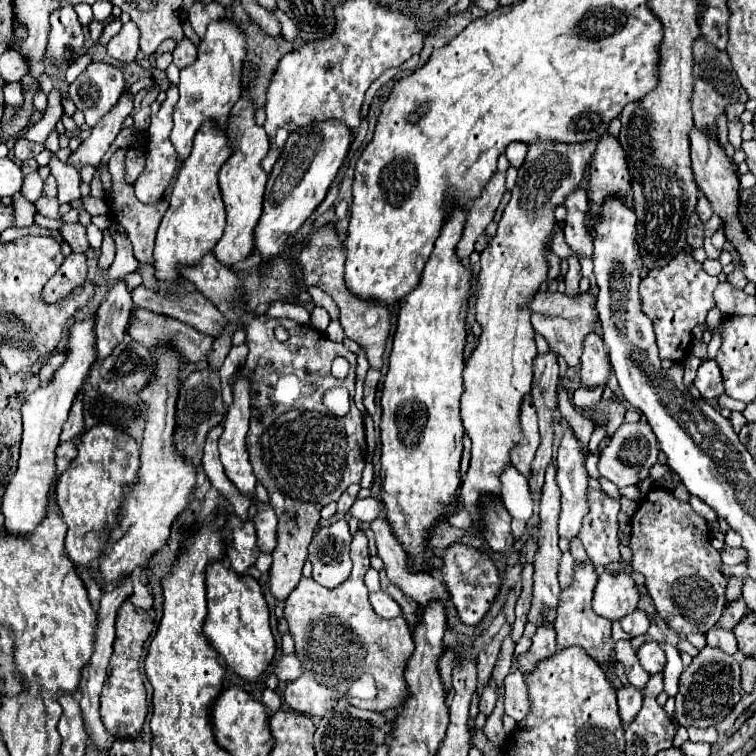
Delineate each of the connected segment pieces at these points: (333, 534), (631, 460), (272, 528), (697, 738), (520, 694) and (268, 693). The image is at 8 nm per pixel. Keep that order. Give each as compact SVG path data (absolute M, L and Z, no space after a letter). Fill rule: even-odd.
M335 521L333 525L317 529L307 559L313 565L313 579L333 589L341 585L351 573L351 557L349 557L351 533L347 521Z
M623 423L615 431L615 435L607 443L607 447L601 451L599 473L605 479L613 481L617 487L639 485L641 481L645 481L649 477L649 469L657 463L657 453L659 453L657 437L649 429L649 423L645 423L645 425L641 425L641 423Z
M255 501L257 503L257 515L253 517L255 529L257 529L257 547L263 553L273 553L277 547L277 517L271 509L271 505Z
M689 727L689 741L693 743L715 743L717 741L717 729L715 727L707 727L707 729L697 729L697 727Z
M513 671L505 677L505 713L515 721L521 721L529 711L529 697L523 675L523 671Z
M265 687L263 689L263 705L269 707L271 711L277 711L281 707L281 697L275 691L271 691L271 689Z

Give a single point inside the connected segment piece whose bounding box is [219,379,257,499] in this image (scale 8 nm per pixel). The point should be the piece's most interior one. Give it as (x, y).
(234, 457)

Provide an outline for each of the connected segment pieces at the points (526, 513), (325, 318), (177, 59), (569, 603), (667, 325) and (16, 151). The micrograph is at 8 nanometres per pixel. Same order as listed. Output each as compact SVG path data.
M513 467L501 473L501 501L513 519L529 521L533 515L533 501L527 479Z
M315 307L313 313L311 313L311 325L317 329L317 331L325 331L327 325L329 325L329 313L323 309L323 307Z
M183 39L181 43L177 43L173 51L173 63L179 69L183 69L185 65L191 65L195 59L197 59L197 47L189 39Z
M575 563L575 573L573 573L573 581L567 589L561 591L559 597L559 605L557 605L557 617L553 621L555 633L557 633L557 647L565 649L565 647L583 647L587 651L589 657L593 657L595 661L601 661L603 665L607 665L609 661L613 661L613 647L615 641L611 639L611 621L605 617L599 617L593 609L591 609L591 599L593 599L593 589L597 585L597 571L593 563Z
M681 251L675 259L671 259L669 265L651 271L641 281L641 285L639 285L641 309L653 321L661 359L681 361L687 357L687 353L691 349L689 345L691 345L693 327L701 325L705 321L705 315L709 313L709 309L715 307L713 291L715 291L717 283L719 283L719 279L707 275L703 271L701 263L697 263L685 251Z
M19 137L15 141L15 147L13 147L13 155L15 155L17 161L27 161L31 157L37 157L41 151L43 151L43 145L31 143L31 141L23 139L23 137Z

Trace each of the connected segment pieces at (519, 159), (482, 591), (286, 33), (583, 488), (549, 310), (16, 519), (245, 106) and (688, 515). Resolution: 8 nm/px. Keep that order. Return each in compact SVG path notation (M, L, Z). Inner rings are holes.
M513 143L513 145L509 145L509 147L505 149L505 155L507 155L509 163L511 163L515 169L519 169L519 167L523 165L523 161L525 161L527 145L523 145L523 143Z
M455 543L445 551L441 573L443 573L445 585L449 589L451 601L459 613L459 619L469 627L479 625L483 621L485 613L491 609L491 603L497 599L497 593L501 589L499 573L495 569L493 561L489 559L489 555L481 553L475 547L469 547L465 543Z
M277 9L275 11L275 17L279 19L279 23L281 23L281 35L285 37L285 39L289 39L289 41L293 41L295 37L297 37L297 27L295 27L295 23L281 11L281 9Z
M565 431L561 445L557 449L557 487L561 491L561 515L559 515L559 535L565 539L573 539L579 529L585 513L589 511L587 503L587 489L589 489L589 475L585 471L585 455L587 451L583 449L581 441L573 435L573 431Z
M537 291L533 295L533 301L529 303L531 309L531 323L537 333L541 333L551 349L561 355L569 367L579 365L581 357L581 341L585 335L593 331L593 319L597 315L595 299L589 293L583 293L581 297L569 297L561 293L549 293L549 291Z
M95 319L75 321L69 327L67 337L67 359L65 363L53 373L49 385L35 389L25 399L21 413L23 413L23 439L21 439L21 457L15 477L9 481L5 495L3 495L3 515L5 515L5 529L9 533L29 533L33 531L41 519L45 517L47 507L47 493L51 481L55 477L55 449L59 445L61 427L67 421L69 409L83 389L87 373L97 359L95 351Z
M243 95L229 117L229 145L233 149L231 157L219 171L219 187L223 193L225 209L227 209L227 225L223 237L217 241L213 255L227 267L247 259L255 249L255 225L263 211L263 191L267 183L267 173L261 169L261 159L269 151L269 137L263 127L255 123L255 107Z
M651 489L647 497L641 501L637 513L631 519L631 551L633 551L633 569L643 573L645 587L649 597L655 603L655 609L665 623L677 631L679 635L689 633L707 633L721 617L725 607L725 587L727 581L719 573L721 557L719 551L709 543L709 525L703 517L699 517L689 503L681 503L667 489Z

